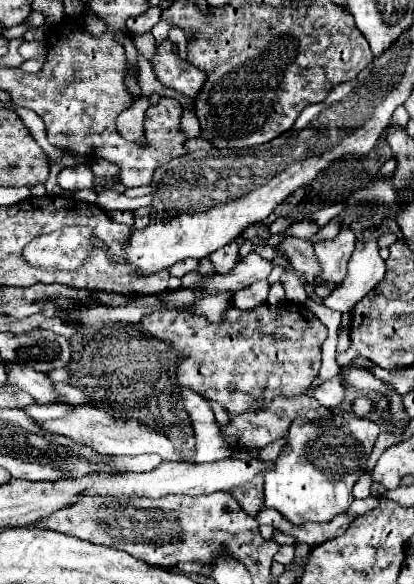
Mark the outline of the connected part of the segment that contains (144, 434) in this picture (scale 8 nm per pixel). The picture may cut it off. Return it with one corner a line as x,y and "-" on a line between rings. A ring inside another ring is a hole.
73,405
71,413
67,413
65,417
39,421
39,427
43,427
43,431
49,431
49,433
55,433
55,435
65,435
71,441
87,445
87,447
95,449
97,453
103,453
103,455
157,453
161,459
169,459
169,461
179,461
181,459
179,453
173,449
173,443
165,435
155,433
155,431
147,429
145,425
139,425
137,421
113,419
103,409
95,409
95,407
89,407
89,405

